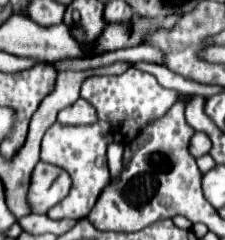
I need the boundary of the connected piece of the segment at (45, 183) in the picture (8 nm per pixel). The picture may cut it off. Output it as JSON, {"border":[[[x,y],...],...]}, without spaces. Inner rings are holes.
{"border":[[[38,162],[28,188],[28,204],[32,214],[46,214],[54,204],[61,202],[72,184],[69,174],[46,162]]]}

